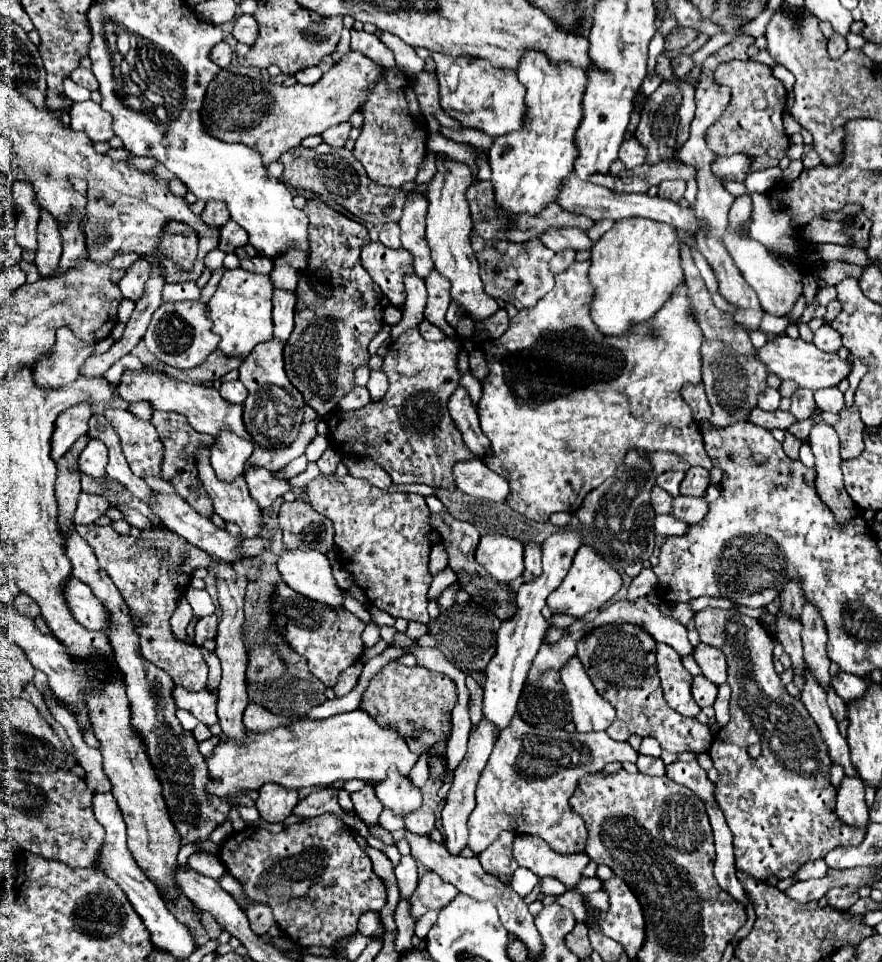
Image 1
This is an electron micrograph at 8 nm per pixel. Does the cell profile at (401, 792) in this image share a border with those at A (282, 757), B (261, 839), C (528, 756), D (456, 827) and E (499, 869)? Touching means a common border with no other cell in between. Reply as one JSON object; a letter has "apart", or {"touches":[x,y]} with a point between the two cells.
{"A":{"touches":[388,771]},"B":"apart","C":"apart","D":"apart","E":"apart"}

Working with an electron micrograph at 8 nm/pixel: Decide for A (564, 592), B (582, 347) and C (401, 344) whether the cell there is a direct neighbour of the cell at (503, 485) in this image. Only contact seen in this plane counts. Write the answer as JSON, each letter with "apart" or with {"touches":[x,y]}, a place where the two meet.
{"A":"apart","B":{"touches":[500,475]},"C":{"touches":[452,470]}}

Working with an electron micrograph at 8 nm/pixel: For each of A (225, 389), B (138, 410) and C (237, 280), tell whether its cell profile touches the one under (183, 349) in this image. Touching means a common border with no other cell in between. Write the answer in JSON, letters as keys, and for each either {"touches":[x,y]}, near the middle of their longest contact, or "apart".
{"A":"apart","B":"apart","C":{"touches":[211,328]}}

